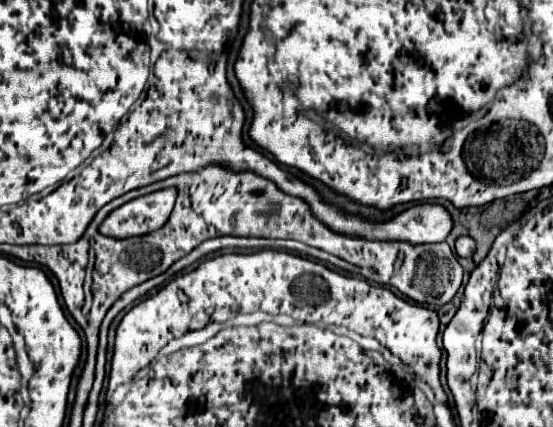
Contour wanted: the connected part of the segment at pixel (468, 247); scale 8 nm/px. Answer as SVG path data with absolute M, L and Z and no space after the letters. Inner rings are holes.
M463 235L461 239L455 241L455 251L459 257L471 257L475 251L475 243L473 239L469 239L469 235Z

